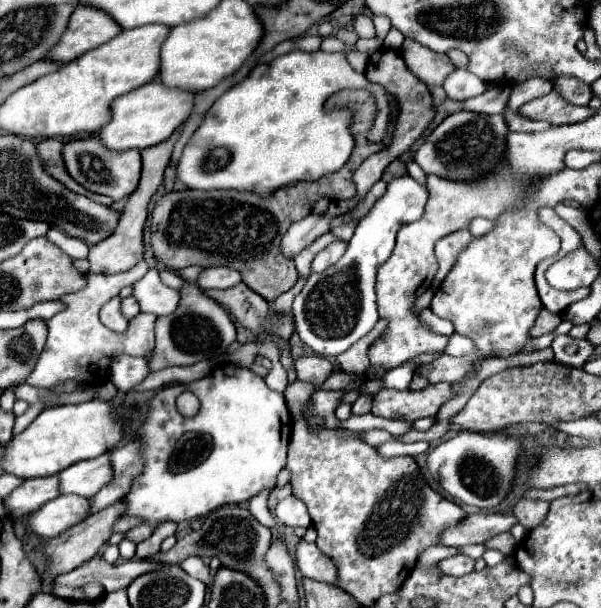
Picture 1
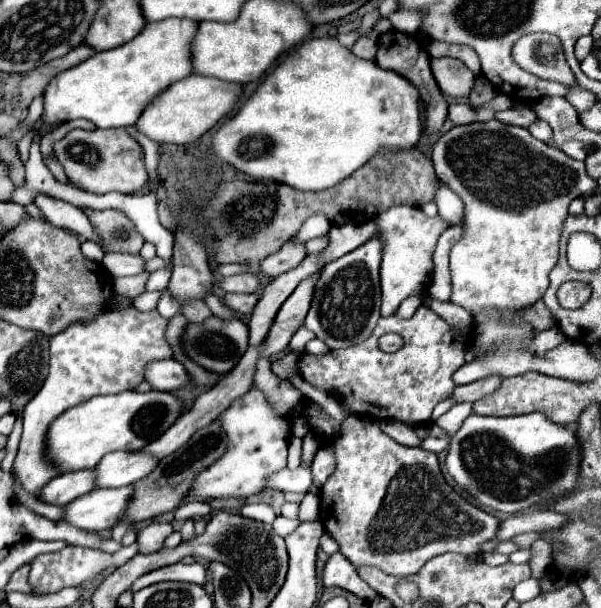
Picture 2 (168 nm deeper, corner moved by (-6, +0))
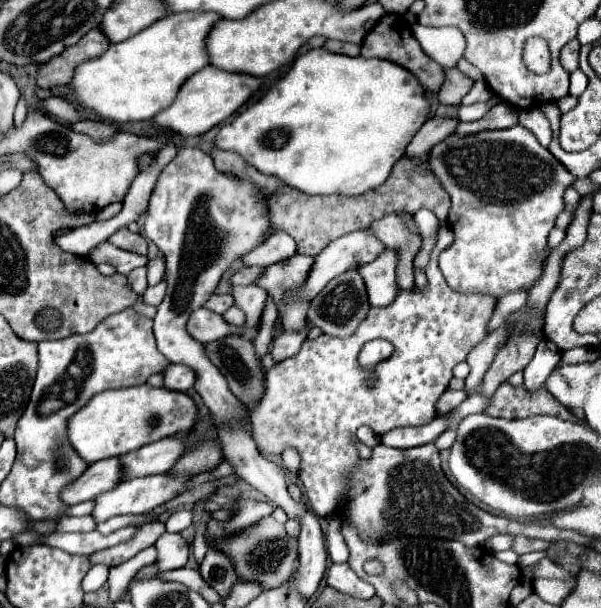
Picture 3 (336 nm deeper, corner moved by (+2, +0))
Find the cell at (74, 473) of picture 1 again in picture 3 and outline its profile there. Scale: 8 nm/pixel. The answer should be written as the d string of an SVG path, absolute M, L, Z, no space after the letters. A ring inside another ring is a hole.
M163 438L163 440L143 446L139 450L119 456L123 480L167 472L175 464L175 460L183 454L181 452L185 448L183 442L185 442L185 438L183 440Z

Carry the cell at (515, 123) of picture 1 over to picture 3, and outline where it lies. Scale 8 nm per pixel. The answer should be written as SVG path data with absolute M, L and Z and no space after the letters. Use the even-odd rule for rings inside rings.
M527 108L519 112L519 124L525 126L529 132L535 134L535 138L547 146L551 142L551 128L549 128L549 120L541 114L539 108Z

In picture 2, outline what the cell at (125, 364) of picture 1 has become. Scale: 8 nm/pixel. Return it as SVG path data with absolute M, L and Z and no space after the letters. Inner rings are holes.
M173 358L149 364L149 368L145 370L145 380L155 390L165 390L165 392L185 388L191 382L189 372L185 370L185 366L177 360L173 360Z

